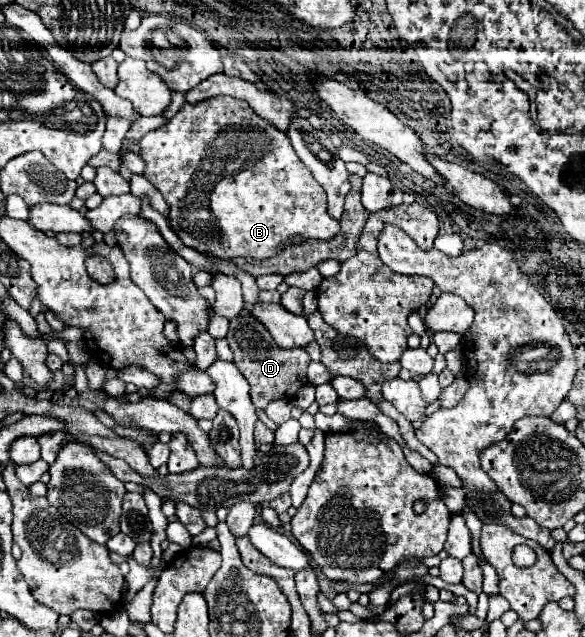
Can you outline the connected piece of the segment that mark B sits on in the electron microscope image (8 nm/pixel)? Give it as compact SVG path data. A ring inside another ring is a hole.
M222 96L198 104L184 104L164 126L146 132L138 146L138 154L146 162L146 180L160 190L170 206L170 226L186 246L202 254L220 260L236 256L264 260L272 258L284 246L306 238L326 240L340 232L340 222L334 222L326 210L326 192L300 162L288 136L264 118L258 118L258 114L254 114L242 100Z

